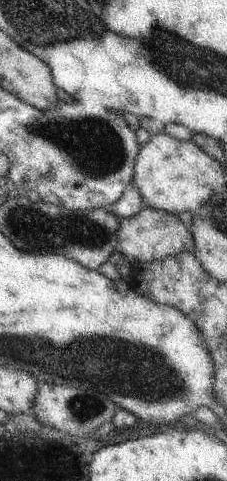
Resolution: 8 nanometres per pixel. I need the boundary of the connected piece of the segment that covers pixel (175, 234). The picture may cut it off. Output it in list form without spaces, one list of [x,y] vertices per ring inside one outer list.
[[[143,206],[133,217],[124,219],[118,231],[119,245],[117,250],[122,252],[123,260],[133,267],[136,263],[149,263],[173,257],[178,253],[194,254],[195,242],[188,229],[178,215],[160,209]]]

